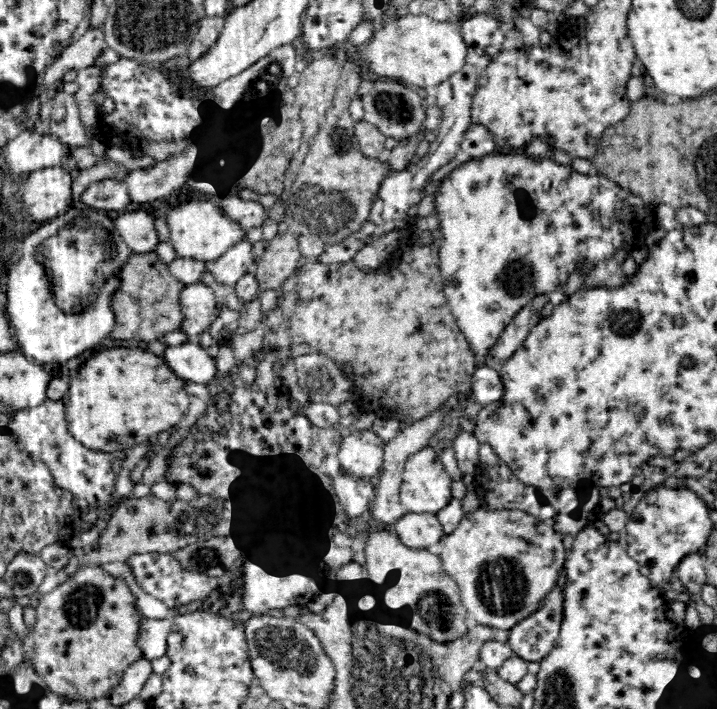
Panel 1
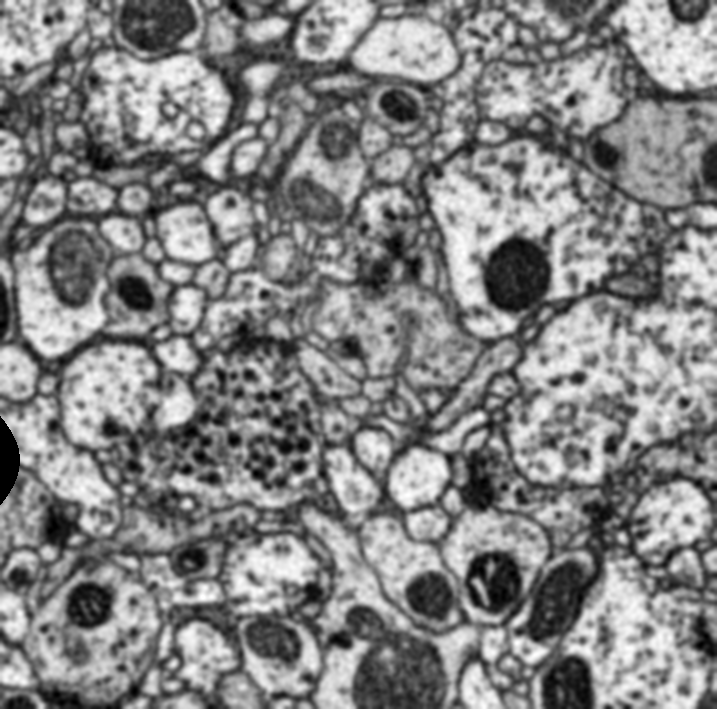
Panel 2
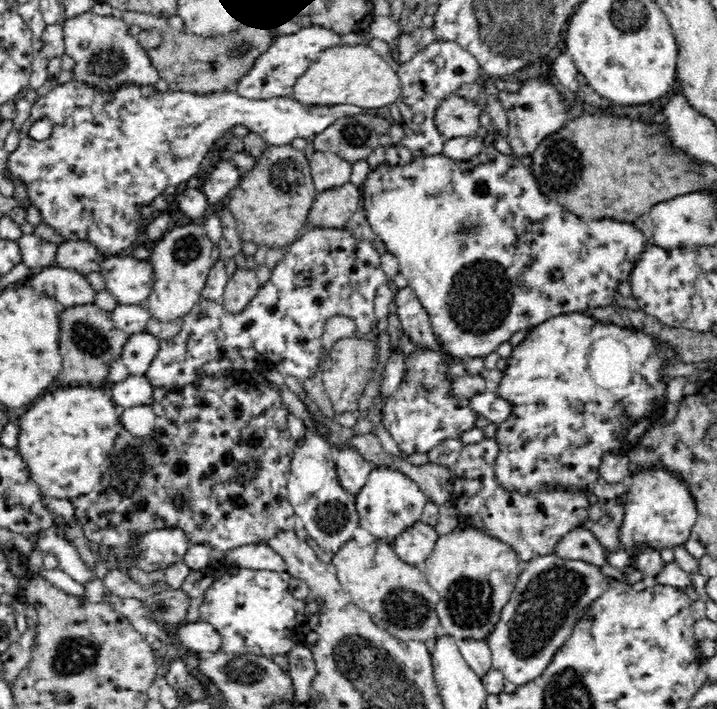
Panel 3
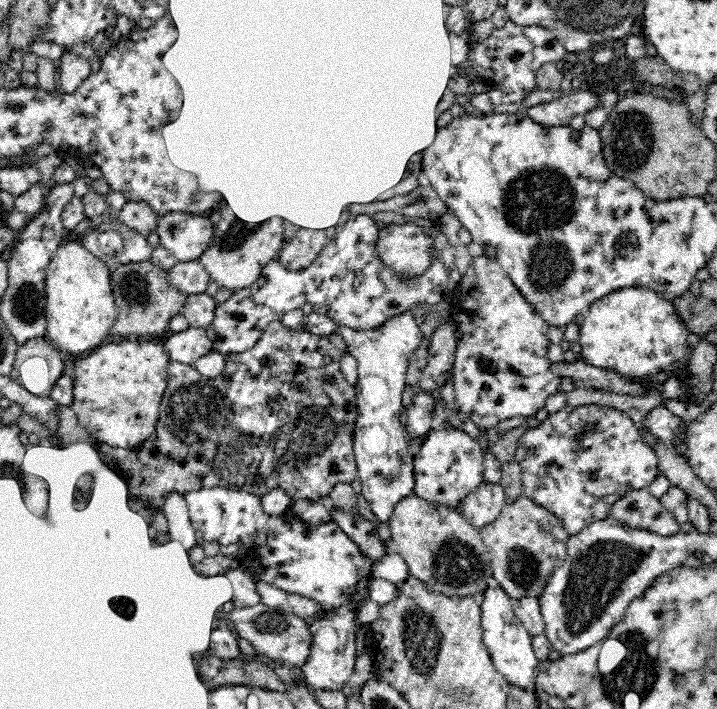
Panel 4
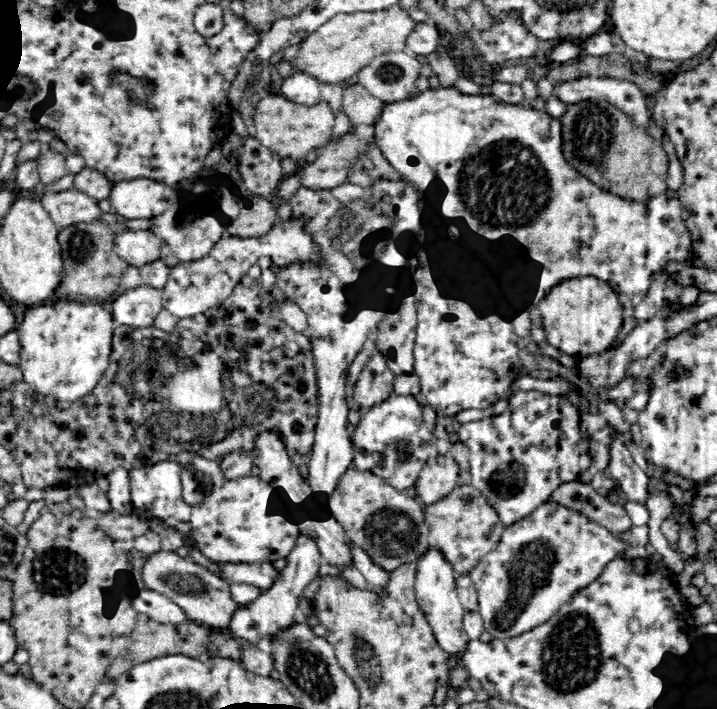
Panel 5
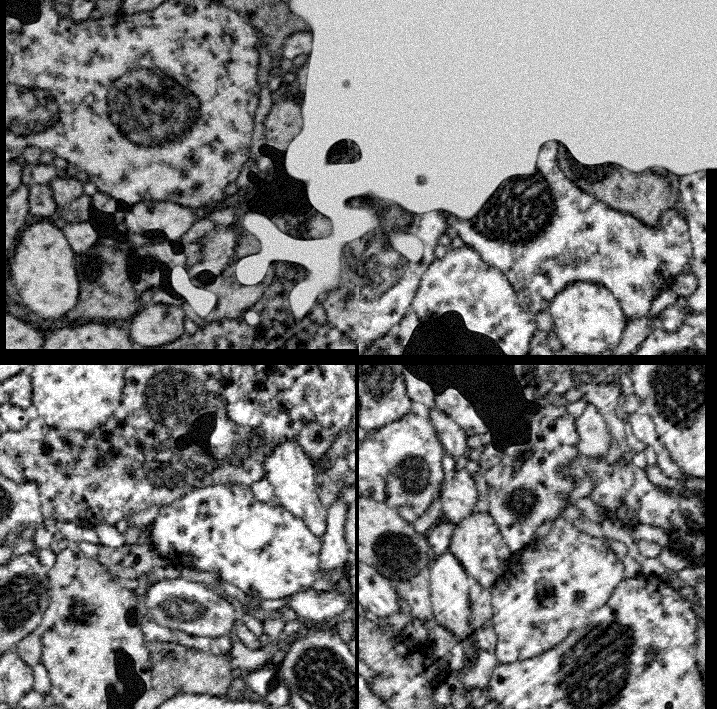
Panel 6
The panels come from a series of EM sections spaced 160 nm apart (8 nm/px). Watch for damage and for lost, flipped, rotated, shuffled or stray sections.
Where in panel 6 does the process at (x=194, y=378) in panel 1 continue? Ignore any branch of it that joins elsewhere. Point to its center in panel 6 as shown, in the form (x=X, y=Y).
(x=154, y=326)

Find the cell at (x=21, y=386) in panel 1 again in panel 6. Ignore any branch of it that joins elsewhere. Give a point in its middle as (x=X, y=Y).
(x=15, y=341)

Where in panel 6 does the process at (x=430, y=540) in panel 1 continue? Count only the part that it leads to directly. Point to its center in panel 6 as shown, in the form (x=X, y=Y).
(x=459, y=496)

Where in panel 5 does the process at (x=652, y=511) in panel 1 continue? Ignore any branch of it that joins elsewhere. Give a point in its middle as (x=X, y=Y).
(x=701, y=400)

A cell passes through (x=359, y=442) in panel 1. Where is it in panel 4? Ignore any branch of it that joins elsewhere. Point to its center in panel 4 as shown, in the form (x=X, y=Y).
(x=419, y=419)

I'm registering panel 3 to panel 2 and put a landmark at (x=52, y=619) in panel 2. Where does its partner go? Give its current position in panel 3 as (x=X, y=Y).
(x=37, y=671)

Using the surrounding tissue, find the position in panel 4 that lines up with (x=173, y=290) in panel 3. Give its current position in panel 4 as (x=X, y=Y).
(x=241, y=248)

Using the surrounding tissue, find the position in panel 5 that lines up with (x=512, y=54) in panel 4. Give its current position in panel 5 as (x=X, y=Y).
(x=482, y=37)

